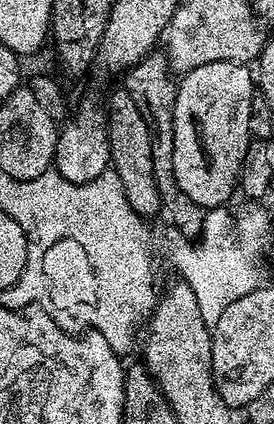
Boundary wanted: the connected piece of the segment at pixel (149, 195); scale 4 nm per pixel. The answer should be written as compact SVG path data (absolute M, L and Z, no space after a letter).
M118 90L105 100L107 113L107 133L109 134L109 146L111 147L110 167L115 169L117 178L123 187L125 198L129 198L129 206L137 210L137 214L144 218L160 211L159 191L157 182L153 178L153 146L149 126L137 110L137 102L129 98L125 90Z

